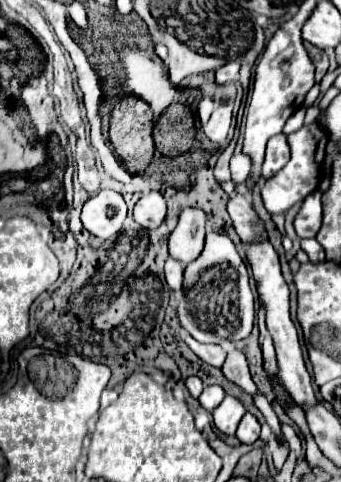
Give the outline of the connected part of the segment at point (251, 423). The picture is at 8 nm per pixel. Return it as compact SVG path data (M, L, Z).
M246 413L236 429L236 437L240 439L240 443L254 443L258 435L260 435L260 423L252 413Z

